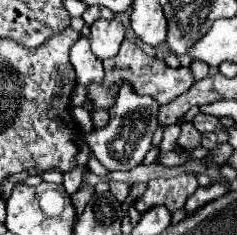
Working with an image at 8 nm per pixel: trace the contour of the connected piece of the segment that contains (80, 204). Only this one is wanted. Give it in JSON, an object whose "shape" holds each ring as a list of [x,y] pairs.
{"shape":[[[83,185],[77,193],[71,195],[71,201],[73,201],[75,209],[77,209],[77,217],[83,213],[87,201],[89,201],[93,195],[95,195],[95,187],[93,187],[93,185]]]}

